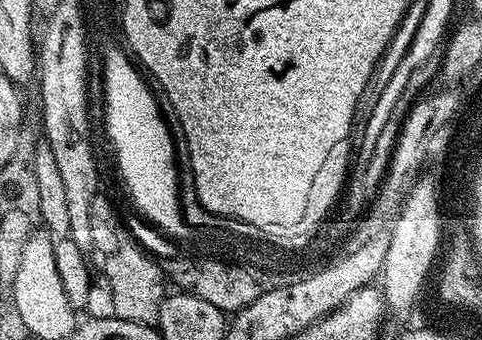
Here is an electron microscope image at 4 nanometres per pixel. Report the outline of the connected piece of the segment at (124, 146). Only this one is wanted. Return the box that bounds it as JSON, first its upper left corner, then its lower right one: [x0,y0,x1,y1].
[103,44,186,240]

